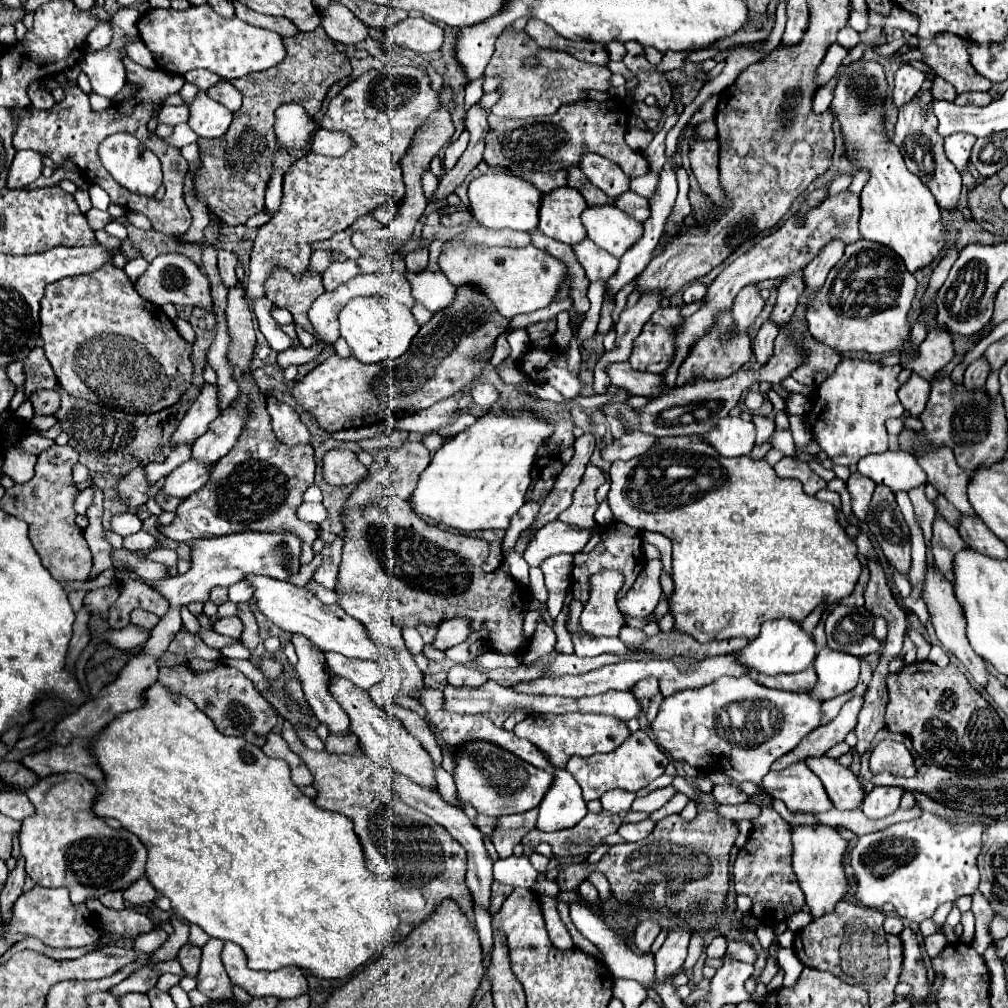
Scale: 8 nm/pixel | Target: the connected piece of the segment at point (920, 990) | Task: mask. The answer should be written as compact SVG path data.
M903 928L899 934L903 944L903 968L899 982L905 982L911 986L911 998L915 1004L923 1004L929 996L931 984L927 978L927 968L921 958L921 944L917 940L917 934L911 928Z

